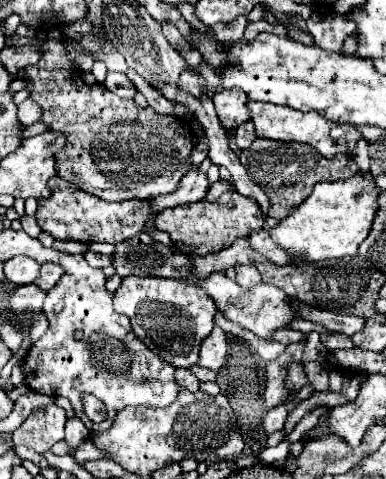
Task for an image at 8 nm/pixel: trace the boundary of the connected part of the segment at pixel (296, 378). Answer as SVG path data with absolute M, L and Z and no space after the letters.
M293 362L293 364L289 366L289 370L287 370L285 388L287 388L289 392L297 392L299 388L305 386L305 382L307 382L307 376L305 376L305 372L303 372L301 362Z

